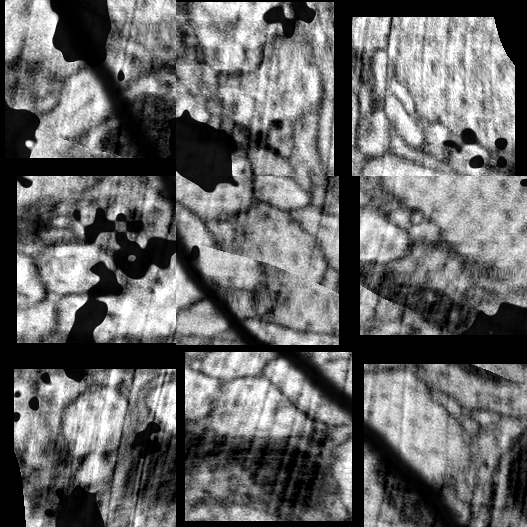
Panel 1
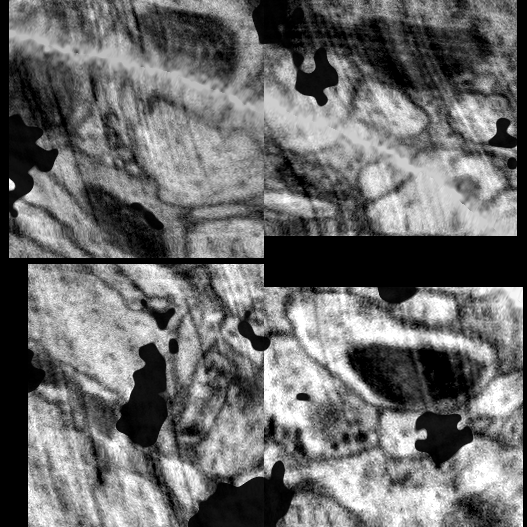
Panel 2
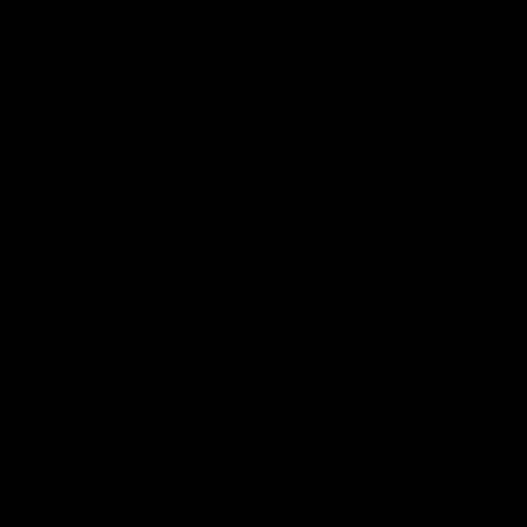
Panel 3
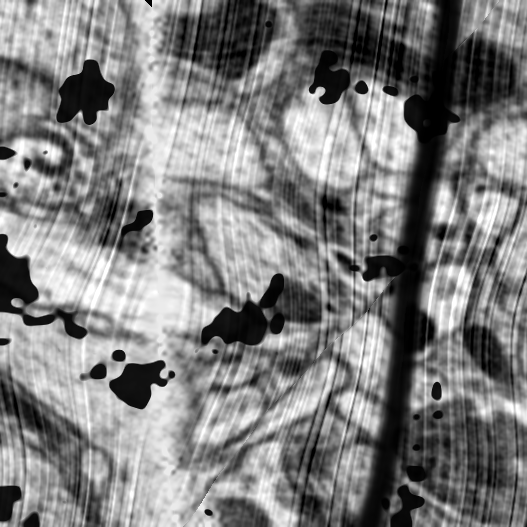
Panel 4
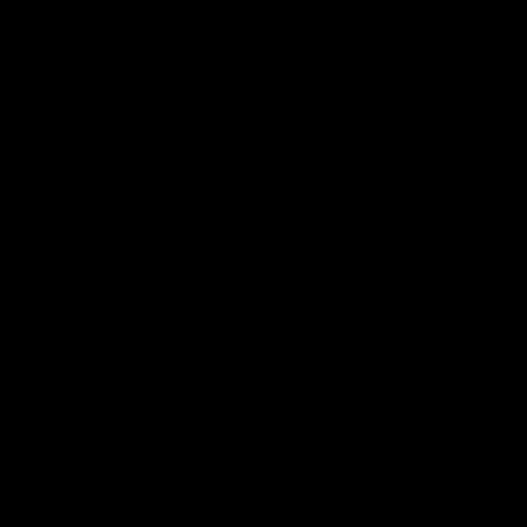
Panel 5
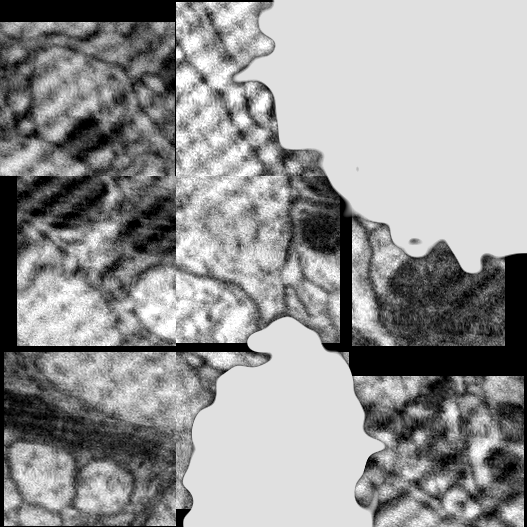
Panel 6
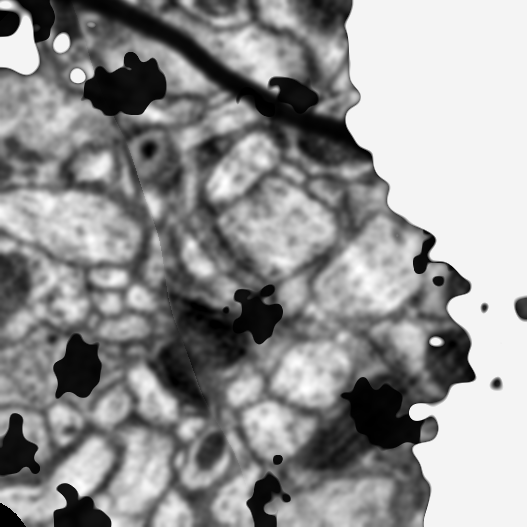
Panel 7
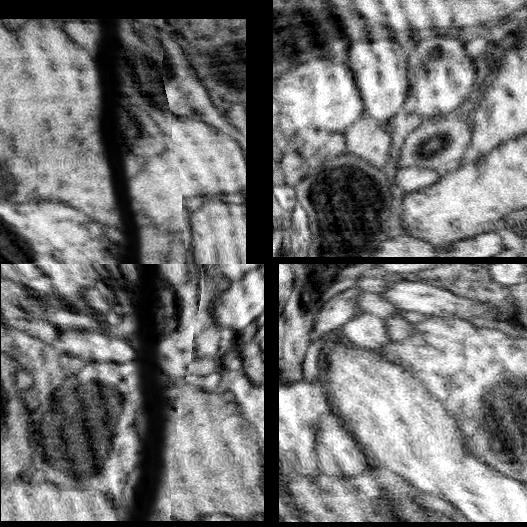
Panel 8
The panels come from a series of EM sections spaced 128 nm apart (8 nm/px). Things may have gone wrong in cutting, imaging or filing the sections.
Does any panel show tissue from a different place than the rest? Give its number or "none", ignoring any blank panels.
none

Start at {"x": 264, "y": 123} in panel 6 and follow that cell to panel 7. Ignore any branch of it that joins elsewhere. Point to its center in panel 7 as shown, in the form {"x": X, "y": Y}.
{"x": 220, "y": 3}

